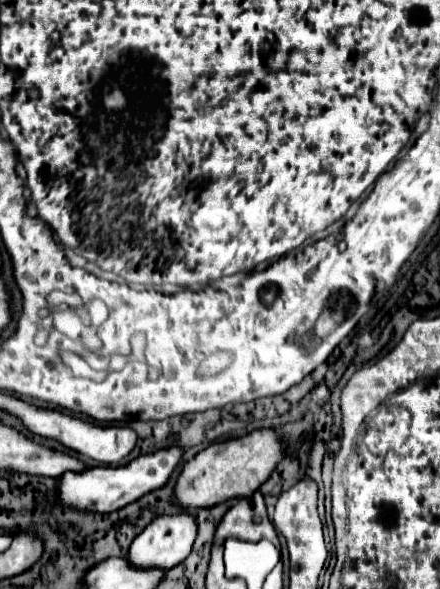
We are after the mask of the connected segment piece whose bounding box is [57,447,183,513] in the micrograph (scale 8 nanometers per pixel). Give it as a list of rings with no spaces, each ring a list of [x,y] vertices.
[[[171,447],[171,449],[161,449],[157,453],[151,453],[151,455],[141,455],[123,467],[91,467],[91,469],[79,471],[79,473],[69,471],[59,477],[57,499],[59,499],[59,503],[63,503],[63,507],[73,507],[77,511],[87,511],[87,513],[117,511],[125,505],[137,501],[145,493],[163,487],[171,475],[171,471],[179,463],[181,455],[183,455],[183,451],[179,447]]]

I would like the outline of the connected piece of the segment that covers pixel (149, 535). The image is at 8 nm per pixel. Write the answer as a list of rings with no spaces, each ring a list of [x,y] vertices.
[[[187,513],[163,515],[159,519],[153,519],[151,527],[145,527],[145,531],[135,537],[125,559],[137,569],[139,567],[141,569],[171,569],[171,567],[183,563],[185,557],[191,553],[195,535],[197,535],[197,525],[191,515],[187,515]]]

